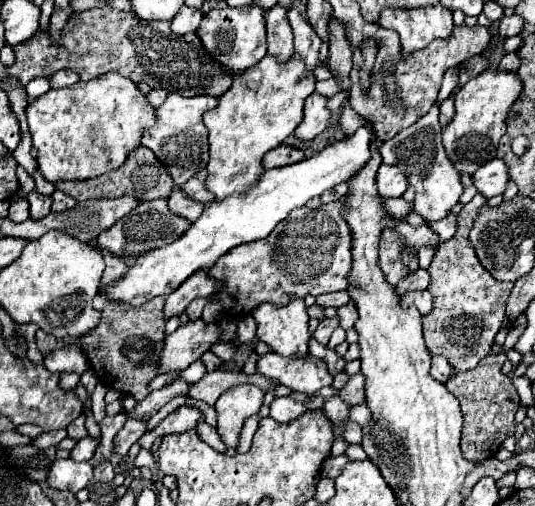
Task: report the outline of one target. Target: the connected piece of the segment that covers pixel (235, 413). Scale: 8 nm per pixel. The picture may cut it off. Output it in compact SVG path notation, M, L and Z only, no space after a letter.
M235 385L227 389L215 403L217 409L217 427L223 443L227 447L237 445L239 429L243 421L255 413L259 413L263 405L263 391L257 385Z

